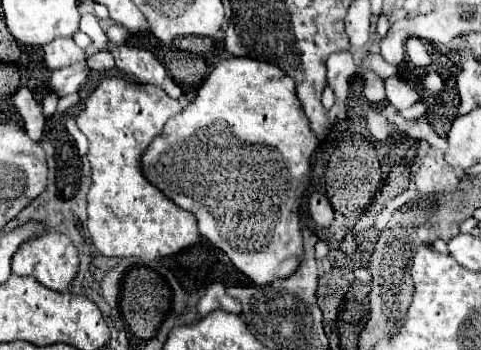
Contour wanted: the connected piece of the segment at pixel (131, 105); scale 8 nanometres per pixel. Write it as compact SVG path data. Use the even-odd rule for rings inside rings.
M103 77L85 101L85 109L77 117L77 127L89 139L93 185L87 193L87 225L99 253L107 257L157 259L179 253L199 241L197 219L179 205L173 205L165 193L147 181L141 169L145 149L163 131L167 119L179 111L179 101L163 89L129 83L121 77Z

